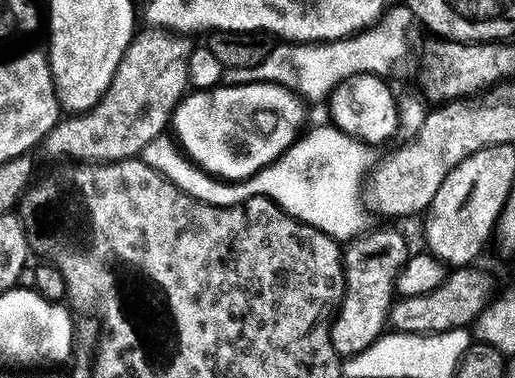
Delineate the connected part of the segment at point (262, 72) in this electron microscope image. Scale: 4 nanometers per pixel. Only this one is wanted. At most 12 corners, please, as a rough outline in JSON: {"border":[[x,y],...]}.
{"border":[[376,42],[276,45],[234,86],[275,85],[327,103],[350,77],[379,75]]}

